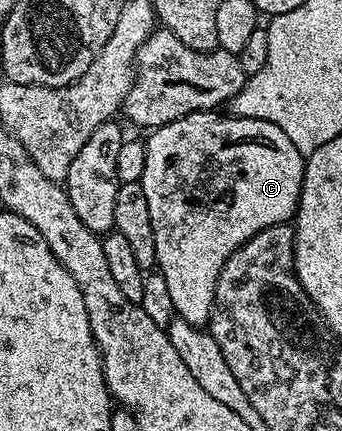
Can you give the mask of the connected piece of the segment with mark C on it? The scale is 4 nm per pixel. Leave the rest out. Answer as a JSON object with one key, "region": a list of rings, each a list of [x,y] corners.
{"region":[[[199,110],[193,114],[182,116],[165,126],[155,127],[152,134],[144,142],[144,171],[140,177],[142,192],[146,192],[146,204],[150,208],[150,224],[154,224],[154,248],[156,249],[156,266],[164,277],[164,290],[172,301],[175,317],[186,320],[191,326],[203,327],[212,317],[212,305],[214,304],[214,292],[218,284],[218,276],[222,272],[222,264],[238,247],[246,244],[258,232],[262,232],[267,226],[282,226],[291,223],[296,217],[296,209],[300,203],[302,192],[302,180],[304,179],[305,155],[294,148],[292,141],[287,138],[286,132],[266,120],[254,120],[253,118],[238,118],[229,116],[224,112],[211,110]]]}

